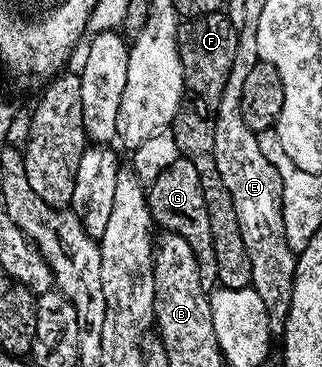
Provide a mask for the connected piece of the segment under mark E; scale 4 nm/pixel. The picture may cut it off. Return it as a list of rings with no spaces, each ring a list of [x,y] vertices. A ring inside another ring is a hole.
[[[215,140],[215,166],[219,166],[219,178],[223,178],[223,186],[227,186],[231,194],[243,234],[243,246],[247,246],[251,258],[251,287],[263,298],[272,331],[284,333],[285,319],[291,310],[297,256],[287,246],[287,234],[283,230],[281,179],[277,168],[267,162],[263,150],[259,150],[259,142],[225,144],[225,140]]]

